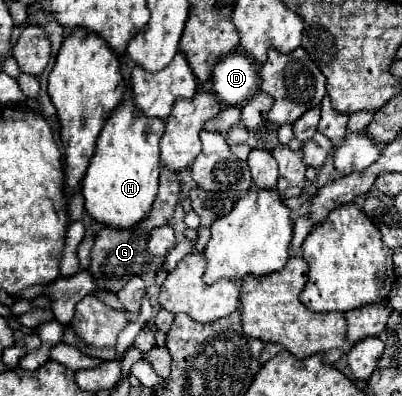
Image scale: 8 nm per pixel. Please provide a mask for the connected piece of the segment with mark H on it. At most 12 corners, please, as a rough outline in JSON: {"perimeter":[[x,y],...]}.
{"perimeter":[[115,108],[81,188],[95,222],[131,230],[159,188],[165,122]]}

